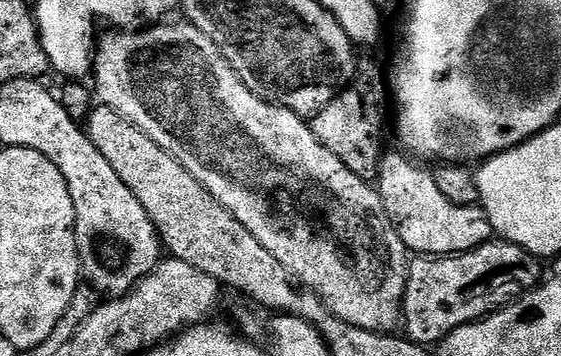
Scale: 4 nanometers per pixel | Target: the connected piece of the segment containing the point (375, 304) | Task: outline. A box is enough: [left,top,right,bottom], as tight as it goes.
[92,20,408,334]

